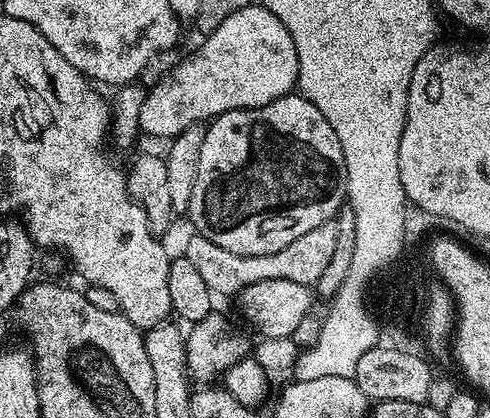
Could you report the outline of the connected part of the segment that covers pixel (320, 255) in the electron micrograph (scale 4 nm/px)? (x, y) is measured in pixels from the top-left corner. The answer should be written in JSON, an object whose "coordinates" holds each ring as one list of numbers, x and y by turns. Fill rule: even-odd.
{"coordinates":[[334,219,321,223,313,231,301,235,301,239,293,239,289,247,281,247,281,251,273,251,273,255,257,255,242,257,233,255,233,251,225,251,225,247,217,247,209,239,191,235,187,241,185,256,189,263,201,274,201,279,211,288,212,294,234,298,245,287,253,287,253,283,265,283,265,279,289,279,289,283,301,283,314,286,321,279,325,267,329,267,329,259,333,259,333,250,337,247,337,223]]}

